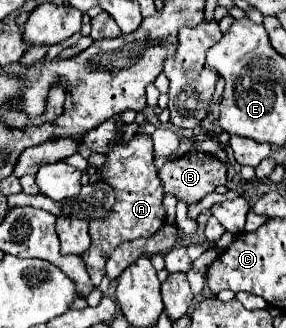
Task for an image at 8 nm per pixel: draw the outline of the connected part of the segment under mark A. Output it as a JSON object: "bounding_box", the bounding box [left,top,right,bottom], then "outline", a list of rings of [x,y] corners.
{"bounding_box":[82,136,166,286],"outline":[[[134,136],[126,144],[116,144],[106,158],[106,164],[100,168],[104,182],[108,182],[114,192],[116,192],[116,204],[112,212],[106,218],[90,222],[90,236],[92,236],[92,246],[82,254],[86,262],[88,276],[92,278],[92,284],[98,286],[102,276],[104,276],[104,266],[116,250],[126,240],[134,238],[148,238],[156,230],[164,226],[166,212],[162,206],[164,190],[162,182],[158,178],[158,172],[154,168],[154,152],[152,152],[152,136]]]}

